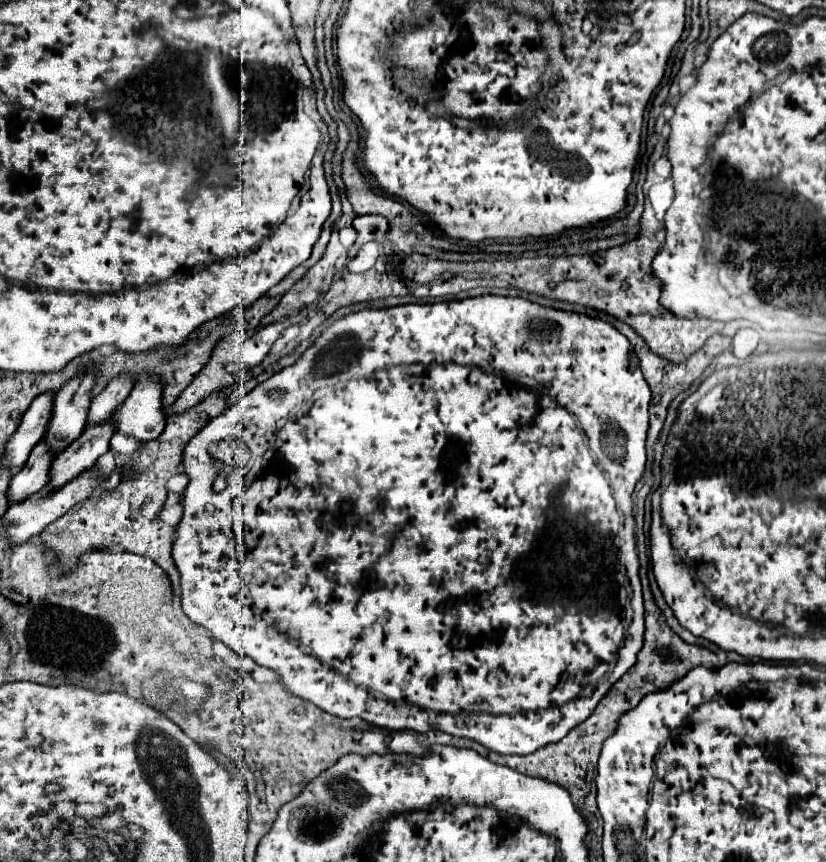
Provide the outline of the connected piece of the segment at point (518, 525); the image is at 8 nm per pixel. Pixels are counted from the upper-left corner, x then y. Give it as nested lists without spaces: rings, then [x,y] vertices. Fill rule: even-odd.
[[[481,295],[431,305],[409,303],[391,309],[367,307],[349,313],[329,325],[291,367],[285,367],[259,383],[237,405],[225,409],[219,417],[213,417],[185,445],[183,469],[189,477],[189,485],[181,499],[183,517],[175,529],[173,541],[173,561],[181,575],[183,611],[193,623],[209,629],[213,639],[223,641],[239,655],[251,657],[257,665],[279,673],[281,683],[293,695],[311,701],[331,715],[343,719],[361,717],[371,725],[393,731],[411,729],[427,733],[431,729],[441,729],[455,737],[473,739],[501,755],[535,753],[549,743],[561,741],[575,725],[585,721],[607,695],[609,687],[635,665],[637,653],[643,647],[645,608],[633,537],[631,493],[637,479],[643,475],[647,461],[645,439],[649,427],[649,401],[651,391],[643,379],[631,343],[611,323],[585,313],[541,307],[529,299],[499,295]],[[227,437],[249,441],[251,447],[263,447],[263,453],[255,455],[261,457],[259,465],[249,471],[247,481],[241,482],[245,483],[245,493],[244,490],[231,493],[231,489],[215,493],[211,487],[217,467],[215,459],[207,453],[207,447],[209,443]],[[275,437],[279,437],[279,453],[291,457],[291,467],[287,463],[277,463],[279,457],[271,443]],[[279,469],[292,469],[292,474],[277,475]],[[245,583],[257,613],[255,609],[251,611],[251,599],[243,593]],[[419,709],[451,715],[429,715],[419,713]]]

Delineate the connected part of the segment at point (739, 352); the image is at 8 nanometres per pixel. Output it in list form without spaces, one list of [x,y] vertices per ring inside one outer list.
[[[739,329],[735,335],[733,335],[733,355],[739,357],[739,359],[745,359],[749,357],[755,347],[759,343],[759,333],[755,329]]]

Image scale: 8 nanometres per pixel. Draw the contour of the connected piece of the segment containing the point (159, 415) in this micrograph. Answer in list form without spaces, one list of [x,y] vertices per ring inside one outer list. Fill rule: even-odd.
[[[141,375],[131,395],[125,399],[115,415],[117,431],[135,437],[137,441],[149,441],[159,437],[165,429],[165,413],[161,401],[163,385],[153,375]]]

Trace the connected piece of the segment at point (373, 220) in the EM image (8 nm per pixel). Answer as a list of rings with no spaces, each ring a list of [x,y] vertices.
[[[359,215],[353,219],[353,227],[359,235],[365,237],[383,237],[389,231],[387,219],[383,215]]]

